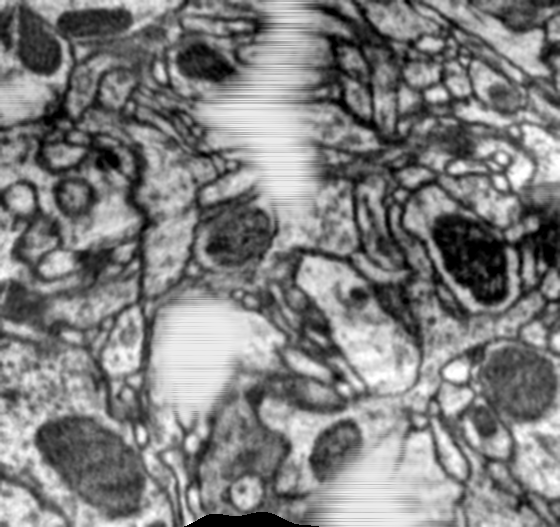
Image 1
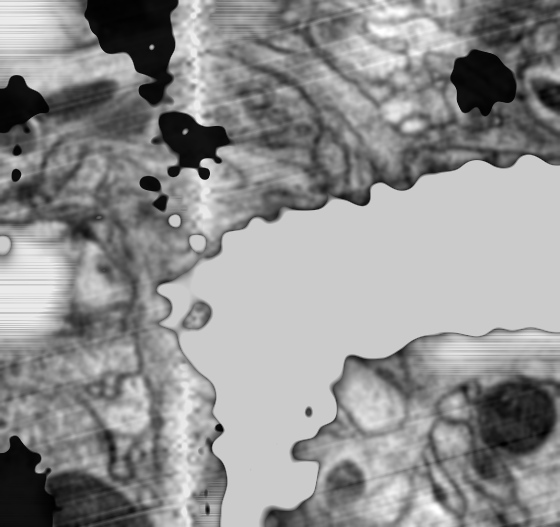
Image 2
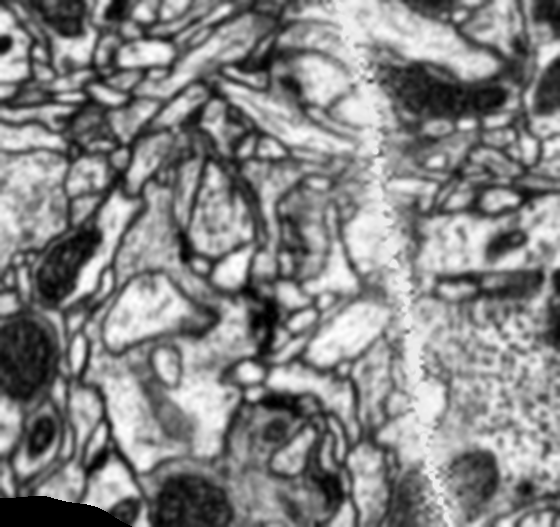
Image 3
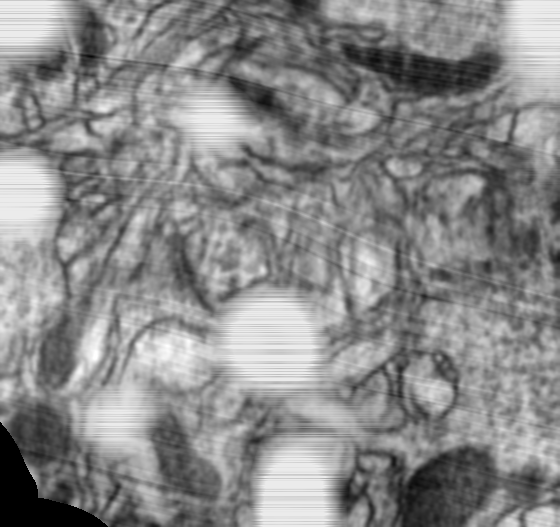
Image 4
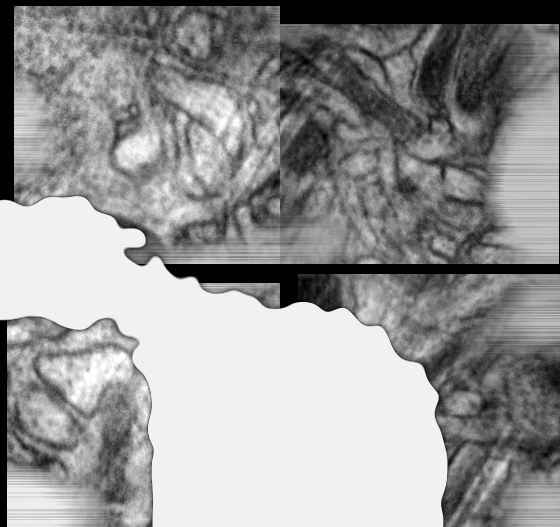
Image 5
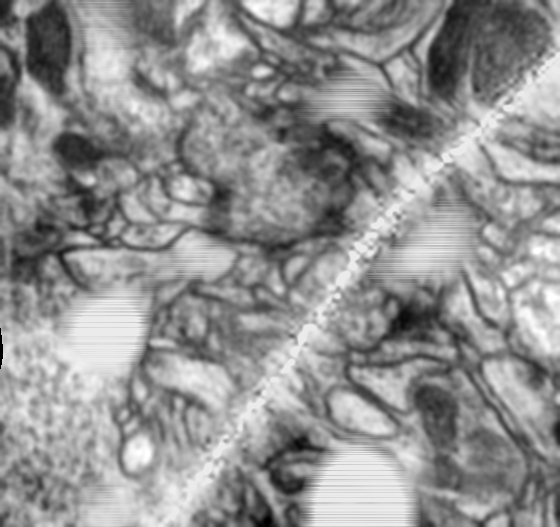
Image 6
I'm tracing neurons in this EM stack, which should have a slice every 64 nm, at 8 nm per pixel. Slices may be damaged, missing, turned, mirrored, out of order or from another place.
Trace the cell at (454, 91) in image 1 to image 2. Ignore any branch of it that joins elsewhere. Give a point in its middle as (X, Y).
(436, 108)

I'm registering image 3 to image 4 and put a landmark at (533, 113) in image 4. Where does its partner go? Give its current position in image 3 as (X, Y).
(558, 141)

